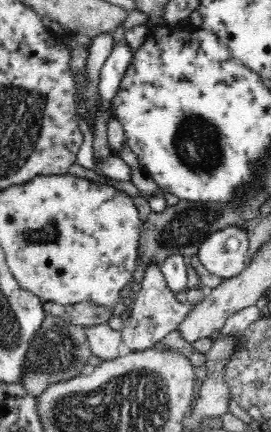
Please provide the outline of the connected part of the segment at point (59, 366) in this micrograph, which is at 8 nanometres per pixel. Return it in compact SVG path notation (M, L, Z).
M45 314L41 327L29 340L29 349L25 352L18 383L31 397L37 398L41 393L45 393L45 389L49 389L49 385L79 377L93 356L93 350L81 323L71 326L63 318Z

